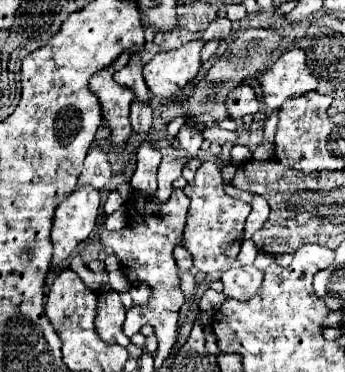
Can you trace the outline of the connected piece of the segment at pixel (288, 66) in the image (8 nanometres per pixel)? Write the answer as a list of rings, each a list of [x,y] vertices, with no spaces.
[[[293,48],[285,52],[269,70],[259,76],[263,88],[265,106],[271,110],[281,108],[281,104],[289,98],[297,98],[309,90],[319,86],[317,76],[311,74],[307,66],[305,50]]]

